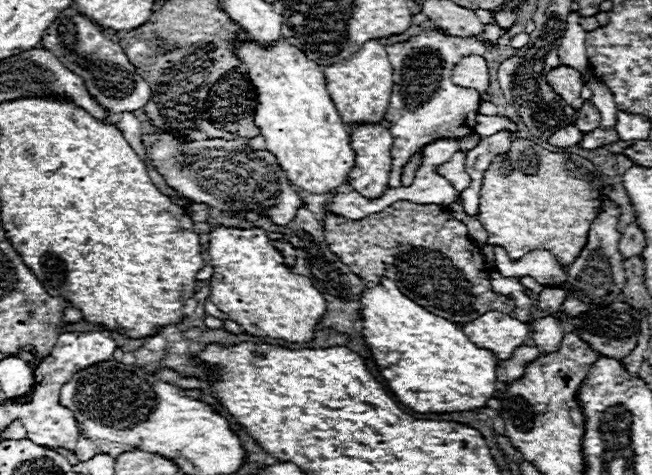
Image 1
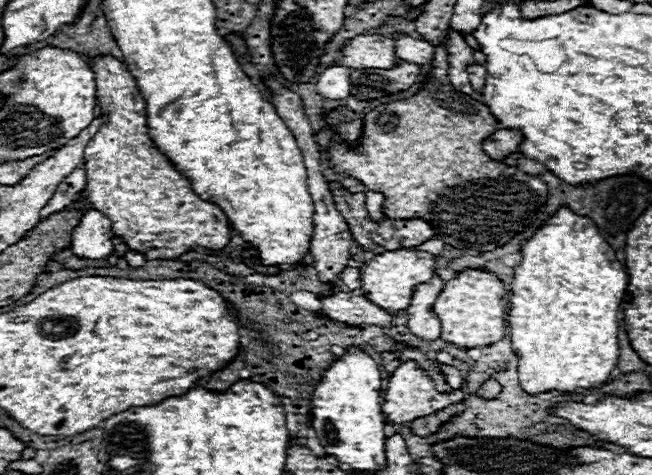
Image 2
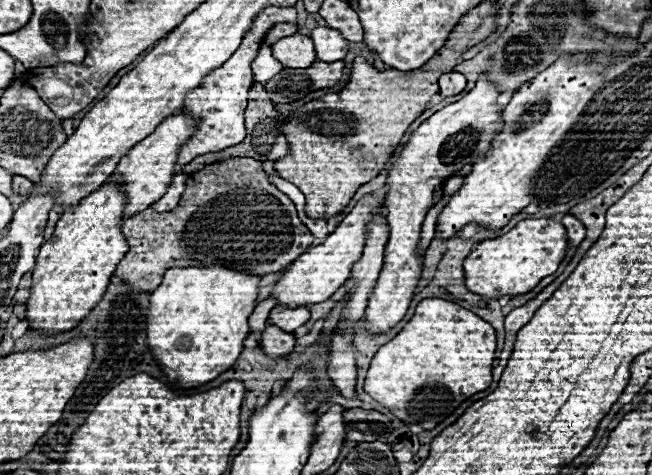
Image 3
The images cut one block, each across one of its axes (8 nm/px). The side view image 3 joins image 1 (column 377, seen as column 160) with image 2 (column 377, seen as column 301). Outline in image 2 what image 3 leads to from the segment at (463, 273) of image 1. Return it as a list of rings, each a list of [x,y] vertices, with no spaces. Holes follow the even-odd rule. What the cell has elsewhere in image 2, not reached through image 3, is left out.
[[[338,180],[334,182],[328,182],[330,184],[330,192],[332,192],[332,198],[336,200],[336,208],[342,212],[344,220],[348,222],[350,226],[350,232],[354,236],[354,240],[358,242],[360,248],[364,250],[370,250],[372,254],[380,254],[380,252],[386,252],[386,250],[400,250],[400,248],[416,248],[420,244],[424,244],[426,240],[434,238],[434,230],[428,222],[424,220],[378,220],[378,222],[372,222],[368,212],[366,212],[366,204],[364,204],[364,192],[348,192],[344,186],[340,186]]]

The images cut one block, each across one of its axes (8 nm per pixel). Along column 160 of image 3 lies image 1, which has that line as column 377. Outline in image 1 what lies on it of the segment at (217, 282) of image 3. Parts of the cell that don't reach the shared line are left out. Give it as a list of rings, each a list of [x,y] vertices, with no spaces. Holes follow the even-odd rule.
[[[382,278],[380,284],[368,282],[360,294],[360,316],[364,322],[362,334],[368,344],[380,374],[398,402],[414,412],[460,412],[486,406],[488,398],[496,392],[496,356],[478,348],[460,326],[448,322],[432,312],[424,310],[416,302],[408,300],[396,284]],[[396,354],[402,360],[388,362],[388,356]]]

